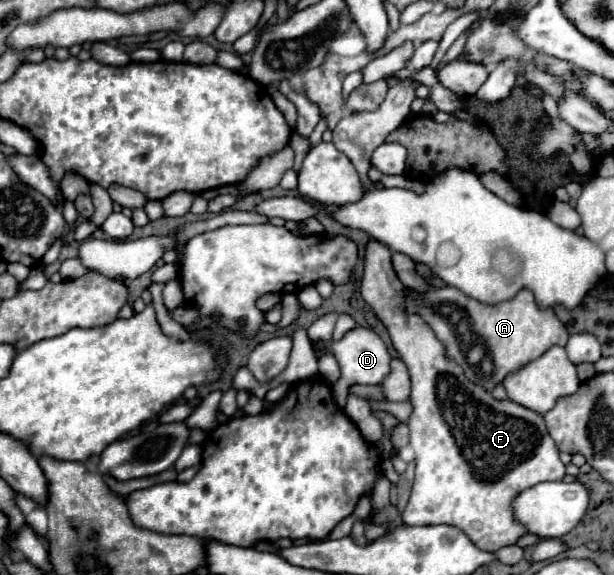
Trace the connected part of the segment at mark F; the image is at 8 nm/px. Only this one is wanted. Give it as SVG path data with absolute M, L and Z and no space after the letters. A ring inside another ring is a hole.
M372 239L366 243L364 277L360 293L386 325L394 349L406 363L412 381L412 413L408 417L408 429L410 447L416 455L416 479L412 485L408 505L402 513L402 521L406 525L454 525L462 529L484 551L496 551L500 547L514 545L522 535L526 535L526 527L514 523L512 519L510 503L514 501L514 497L526 487L532 487L542 481L560 481L564 477L564 463L558 457L556 443L548 435L540 413L512 401L496 401L482 387L468 381L462 369L442 355L444 345L436 339L432 329L418 315L408 315L402 311L404 285L396 277L390 257L392 251L384 243Z

